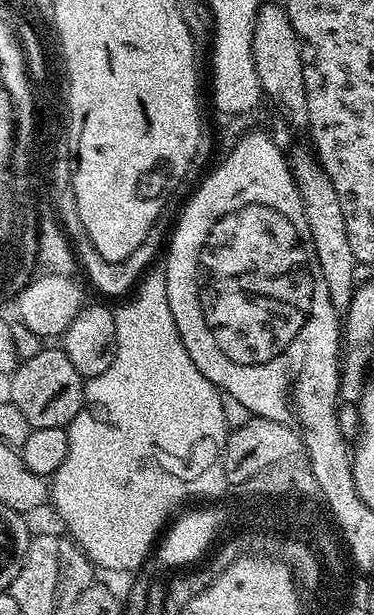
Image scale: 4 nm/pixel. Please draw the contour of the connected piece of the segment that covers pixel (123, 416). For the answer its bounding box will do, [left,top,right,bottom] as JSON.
[50,270,230,573]

